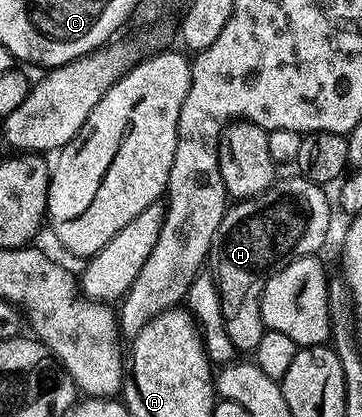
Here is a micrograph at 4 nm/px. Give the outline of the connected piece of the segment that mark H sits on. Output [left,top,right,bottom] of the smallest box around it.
[208,174,332,354]

